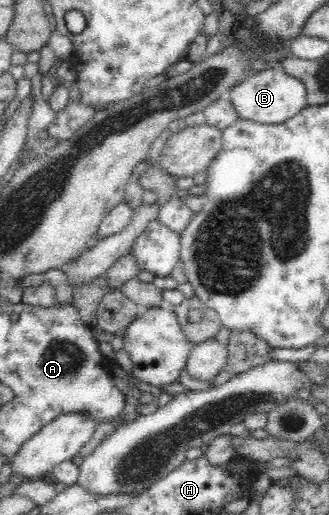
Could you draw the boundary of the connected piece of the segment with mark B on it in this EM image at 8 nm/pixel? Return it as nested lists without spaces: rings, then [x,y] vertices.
[[[263,70],[248,76],[231,88],[229,100],[239,119],[253,120],[261,124],[281,124],[305,107],[305,87],[283,70]]]

